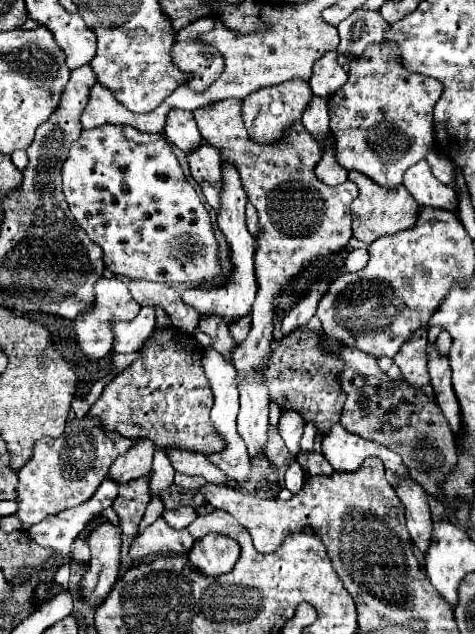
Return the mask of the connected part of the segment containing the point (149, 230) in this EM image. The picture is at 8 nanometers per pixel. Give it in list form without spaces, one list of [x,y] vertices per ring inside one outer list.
[[[103,125],[103,127],[95,127],[95,129],[89,129],[89,131],[81,131],[79,139],[71,145],[69,149],[69,155],[61,167],[61,177],[63,177],[63,195],[69,203],[69,209],[75,217],[75,221],[87,231],[89,239],[93,243],[97,243],[101,249],[103,249],[103,261],[105,261],[105,267],[111,269],[115,275],[119,277],[127,277],[127,279],[135,279],[135,281],[153,281],[153,283],[167,283],[167,285],[179,285],[183,287],[183,291],[187,289],[203,289],[203,291],[209,291],[209,289],[217,289],[221,287],[227,279],[223,275],[223,267],[221,267],[221,261],[219,261],[219,243],[215,239],[215,231],[213,231],[213,225],[211,225],[211,215],[209,211],[205,209],[205,205],[201,203],[197,191],[193,189],[193,185],[187,181],[187,177],[183,175],[183,169],[167,141],[167,137],[163,133],[141,133],[137,131],[135,127],[131,125]]]

